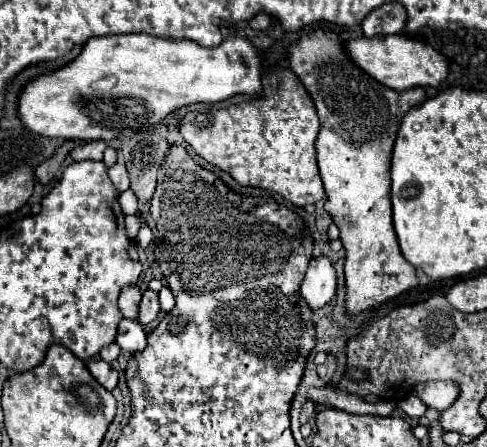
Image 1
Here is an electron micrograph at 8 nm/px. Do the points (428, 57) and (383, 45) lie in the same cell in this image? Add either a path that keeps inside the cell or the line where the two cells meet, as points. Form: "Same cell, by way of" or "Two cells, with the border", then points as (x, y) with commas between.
Same cell, by way of (381, 55)

